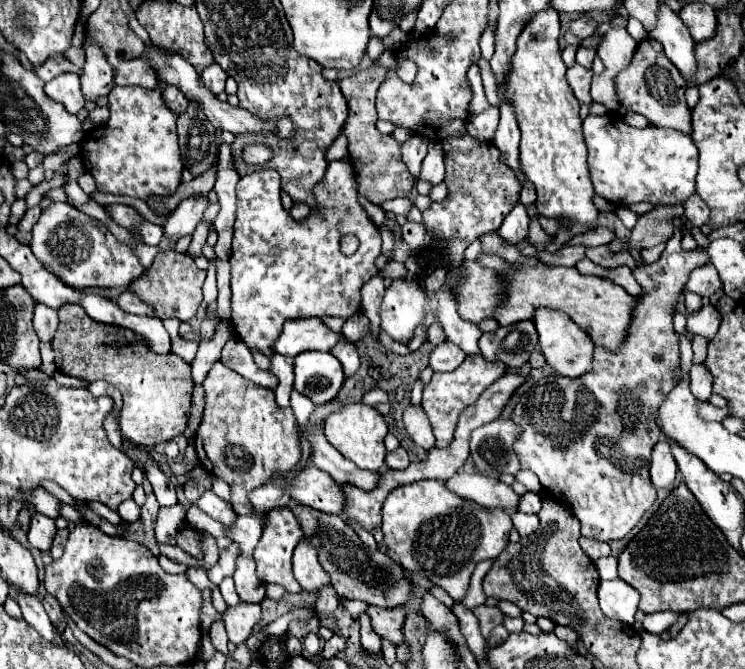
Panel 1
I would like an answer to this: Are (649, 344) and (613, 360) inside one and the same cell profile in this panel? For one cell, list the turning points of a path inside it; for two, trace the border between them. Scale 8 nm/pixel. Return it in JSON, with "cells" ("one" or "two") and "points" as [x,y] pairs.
{"cells":"one","points":[[631,351]]}

